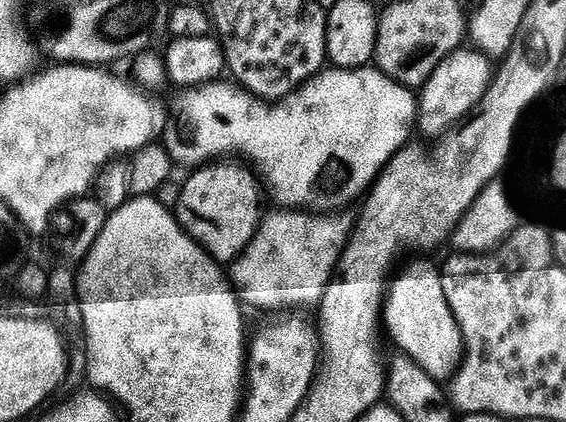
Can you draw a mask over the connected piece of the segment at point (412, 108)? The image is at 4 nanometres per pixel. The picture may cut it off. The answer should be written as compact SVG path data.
M374 66L352 70L327 67L306 81L298 91L285 97L284 102L273 106L264 102L256 106L253 95L238 96L239 89L233 83L226 83L204 84L185 93L184 112L186 128L190 131L190 149L185 152L175 147L172 155L178 162L182 162L186 156L187 162L194 164L190 166L198 166L211 158L223 157L220 155L224 152L235 149L248 152L266 168L270 184L274 187L274 196L282 206L302 206L305 200L310 204L317 200L322 204L346 204L356 199L373 185L390 159L401 148L407 147L411 139L410 131L414 132L416 128L419 101L415 93Z

